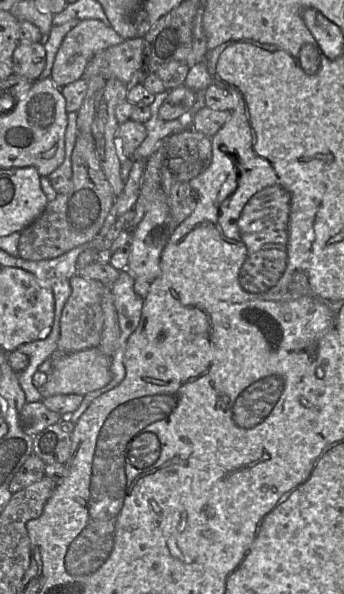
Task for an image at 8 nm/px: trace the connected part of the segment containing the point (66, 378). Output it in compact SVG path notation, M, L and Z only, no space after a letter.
M90 348L70 354L63 354L53 361L53 368L49 373L49 378L40 392L44 397L61 394L85 394L100 389L112 380L110 365L112 356L107 356L99 348Z

